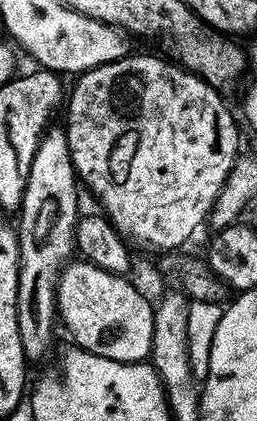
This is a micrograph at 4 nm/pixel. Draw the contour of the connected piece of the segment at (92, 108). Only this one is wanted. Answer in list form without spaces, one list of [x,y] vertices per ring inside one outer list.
[[[129,53],[118,61],[103,63],[94,69],[85,71],[83,75],[73,82],[76,84],[70,87],[70,94],[66,99],[66,107],[68,103],[66,130],[68,132],[68,144],[72,154],[72,163],[76,166],[79,182],[83,186],[85,183],[96,194],[97,201],[104,206],[101,207],[103,214],[111,219],[116,232],[133,244],[135,244],[134,242],[149,243],[150,246],[164,251],[163,253],[172,253],[177,249],[183,248],[180,246],[199,229],[200,222],[203,219],[205,222],[211,216],[212,205],[216,202],[218,193],[222,189],[222,185],[226,181],[226,177],[241,151],[240,131],[236,128],[236,119],[232,116],[231,109],[224,104],[225,96],[221,92],[215,91],[199,75],[180,66],[179,62],[165,59],[159,59],[156,55],[135,55],[135,53]]]

